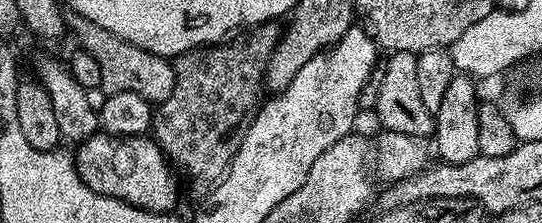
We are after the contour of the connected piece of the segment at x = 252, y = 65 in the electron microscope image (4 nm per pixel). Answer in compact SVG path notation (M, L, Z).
M279 22L263 23L171 60L174 93L153 114L151 134L169 160L188 174L194 186L215 187L234 161L249 125L262 106L260 94L265 94L270 57L280 43L281 34Z

